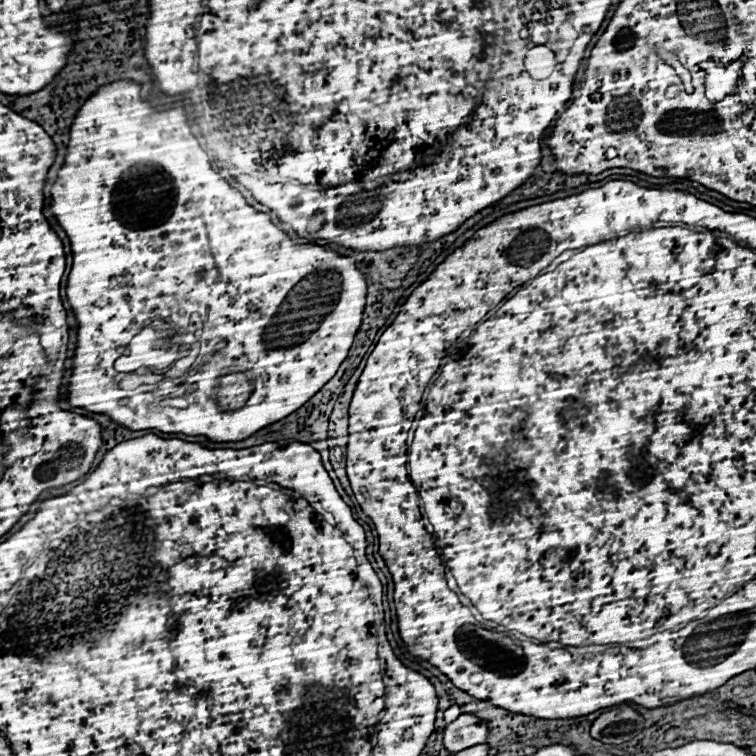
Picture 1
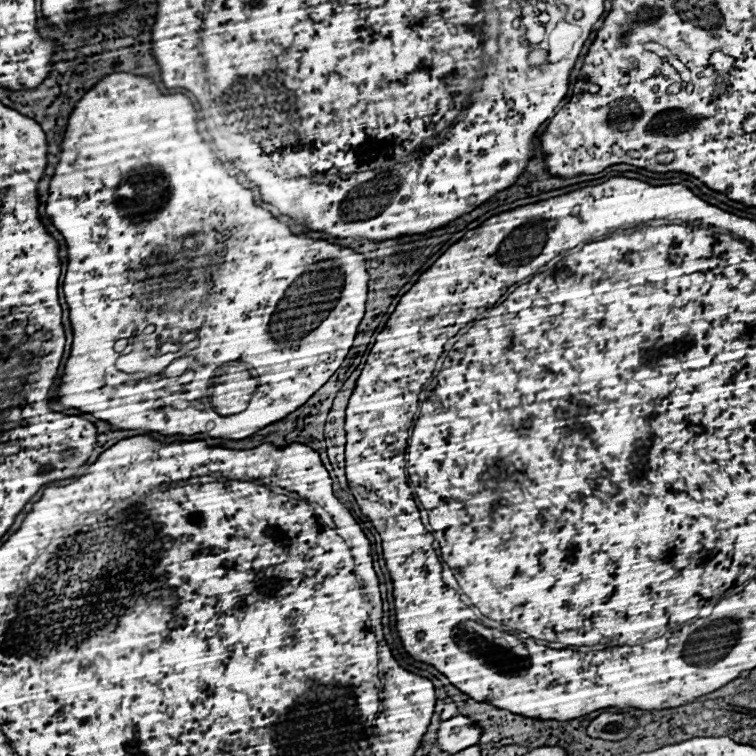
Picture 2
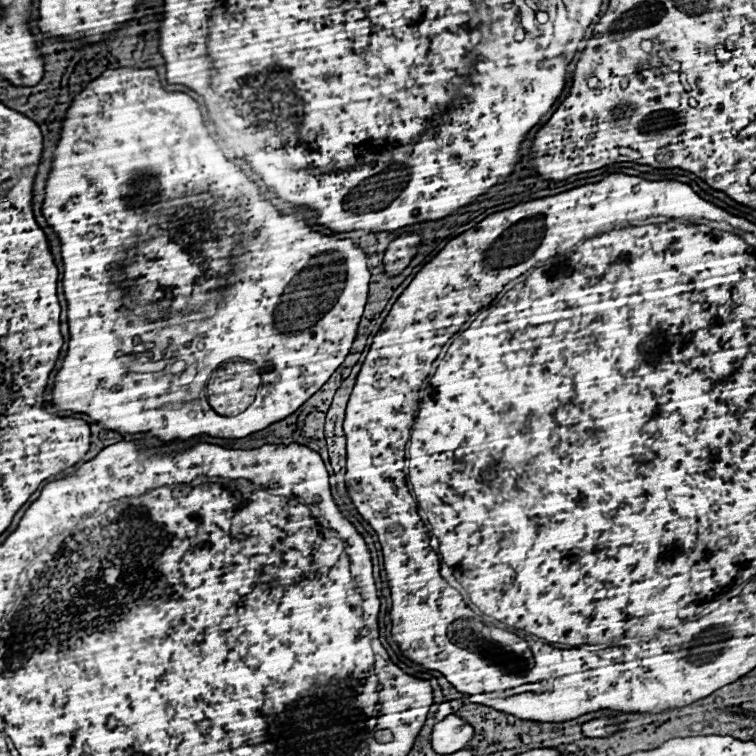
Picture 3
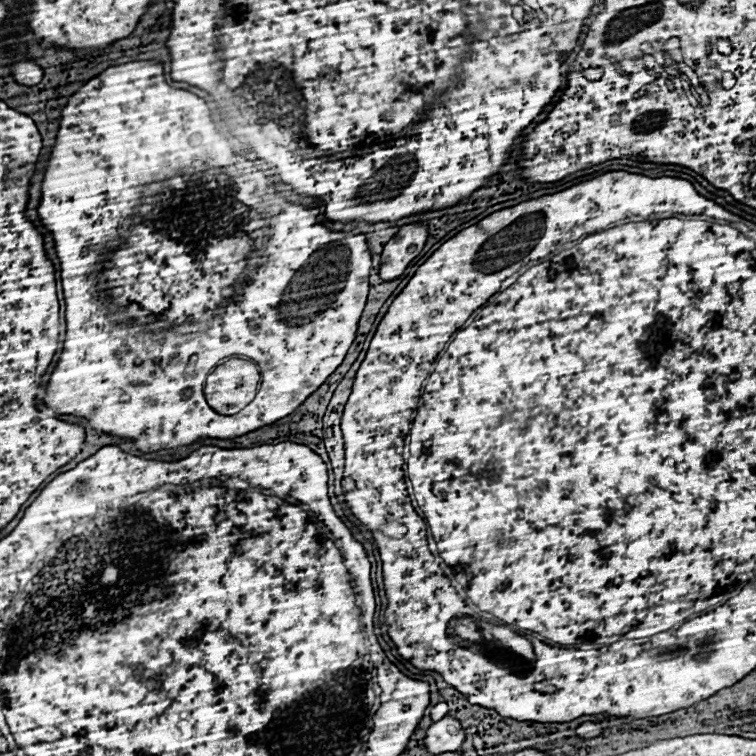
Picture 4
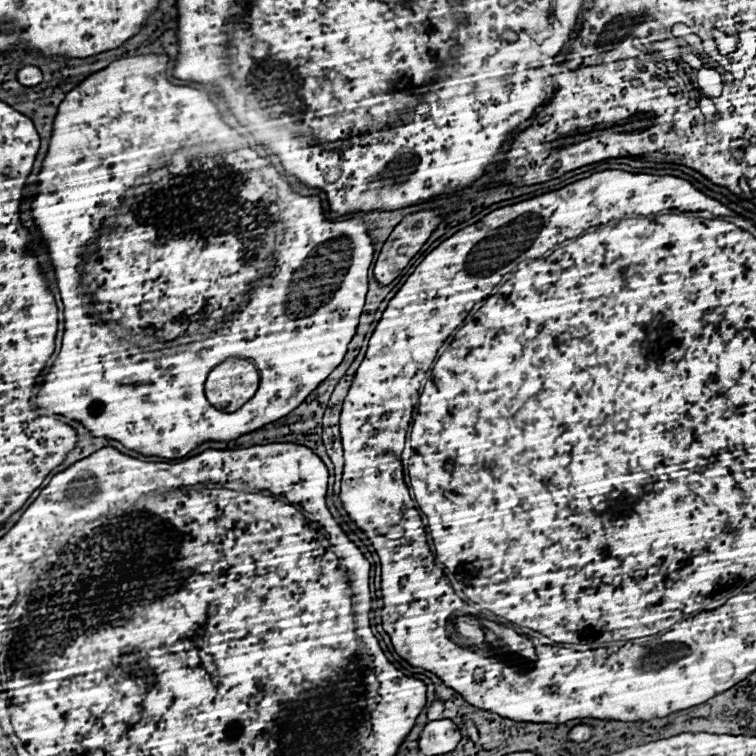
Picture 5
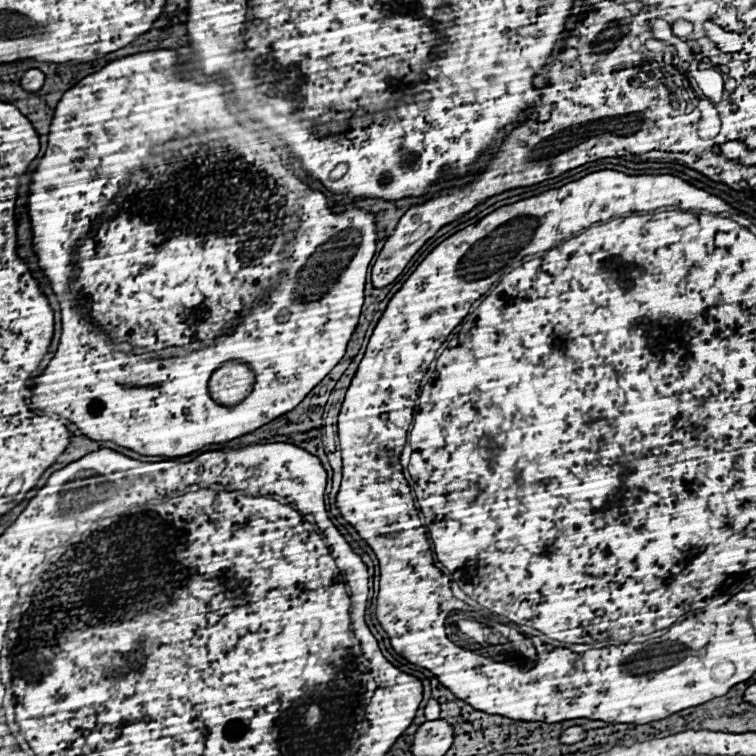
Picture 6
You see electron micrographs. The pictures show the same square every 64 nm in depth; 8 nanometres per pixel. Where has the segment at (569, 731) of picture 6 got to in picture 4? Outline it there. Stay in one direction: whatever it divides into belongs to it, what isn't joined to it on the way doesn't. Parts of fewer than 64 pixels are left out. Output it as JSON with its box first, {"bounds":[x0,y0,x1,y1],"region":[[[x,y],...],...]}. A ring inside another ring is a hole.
{"bounds":[576,722,604,738],"region":[[[584,722],[576,728],[576,732],[580,738],[594,738],[594,736],[600,736],[604,732],[604,728],[600,722]]]}

